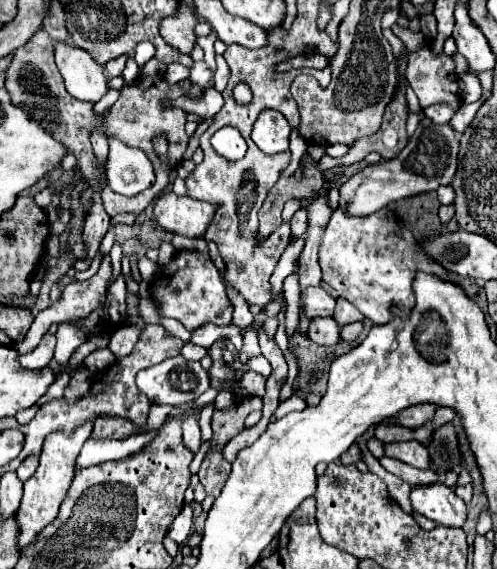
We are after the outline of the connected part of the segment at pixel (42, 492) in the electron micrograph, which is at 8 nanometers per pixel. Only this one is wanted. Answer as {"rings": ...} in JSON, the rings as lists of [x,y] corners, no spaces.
{"rings":[[[88,420],[80,428],[76,428],[74,434],[70,434],[70,436],[66,436],[62,432],[52,432],[48,434],[48,438],[45,438],[42,454],[40,454],[40,466],[36,468],[32,478],[28,478],[24,482],[24,498],[22,498],[22,504],[20,504],[18,514],[16,514],[16,520],[20,526],[20,534],[18,534],[20,548],[32,544],[34,538],[42,532],[42,528],[48,526],[56,518],[58,508],[60,508],[62,500],[66,498],[68,488],[72,484],[74,470],[76,470],[76,458],[80,454],[84,440],[90,436],[92,426],[94,424]]]}

